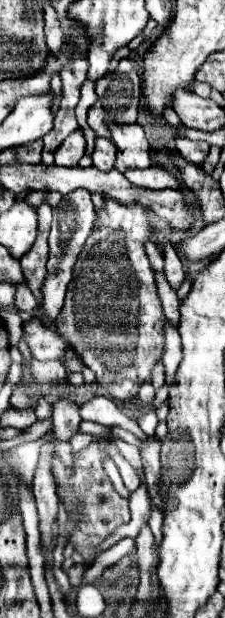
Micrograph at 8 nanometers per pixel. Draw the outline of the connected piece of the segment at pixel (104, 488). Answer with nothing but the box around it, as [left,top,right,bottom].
[53,441,130,559]

